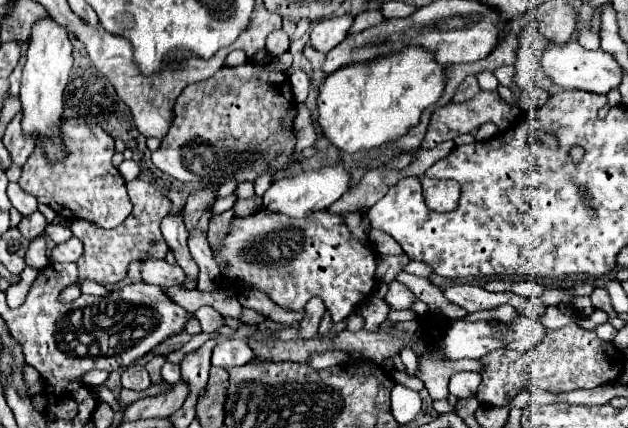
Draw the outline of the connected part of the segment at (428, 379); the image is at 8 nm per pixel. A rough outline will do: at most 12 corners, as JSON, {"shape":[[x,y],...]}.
{"shape":[[420,357],[416,377],[432,399],[449,395],[450,375],[480,373],[479,359]]}

